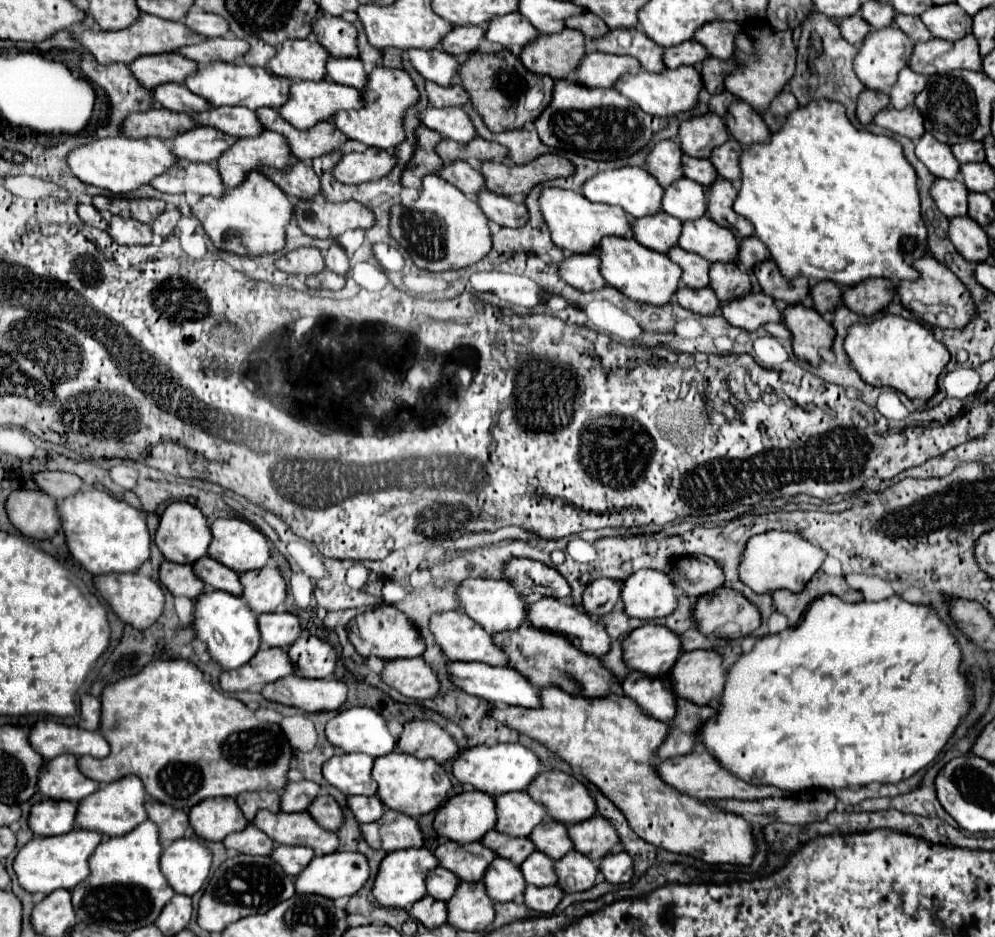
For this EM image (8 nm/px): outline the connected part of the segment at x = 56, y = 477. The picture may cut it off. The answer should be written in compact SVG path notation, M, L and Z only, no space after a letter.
M38 472L34 474L34 482L38 484L38 488L42 492L46 492L48 496L52 496L56 502L64 500L66 496L78 492L82 488L82 480L74 474L66 474L66 472Z

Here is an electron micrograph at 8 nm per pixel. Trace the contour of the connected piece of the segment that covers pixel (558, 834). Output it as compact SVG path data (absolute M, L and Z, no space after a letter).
M552 818L542 820L542 824L538 824L534 828L534 832L530 832L528 838L532 840L532 844L536 846L538 852L542 852L542 854L546 854L546 856L550 856L554 860L558 860L564 854L574 850L572 840L568 838L566 826L552 820Z

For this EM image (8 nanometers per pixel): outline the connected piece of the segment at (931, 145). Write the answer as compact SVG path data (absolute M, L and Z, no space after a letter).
M924 134L916 142L916 156L928 166L928 170L938 178L954 180L958 176L958 160L954 160L954 154L950 152L950 146L938 142L934 136Z

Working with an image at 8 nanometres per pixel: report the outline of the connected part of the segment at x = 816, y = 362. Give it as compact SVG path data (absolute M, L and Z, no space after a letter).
M802 304L788 306L784 322L792 332L796 358L812 366L820 366L820 350L830 350L834 344L834 326L814 308L806 308Z

